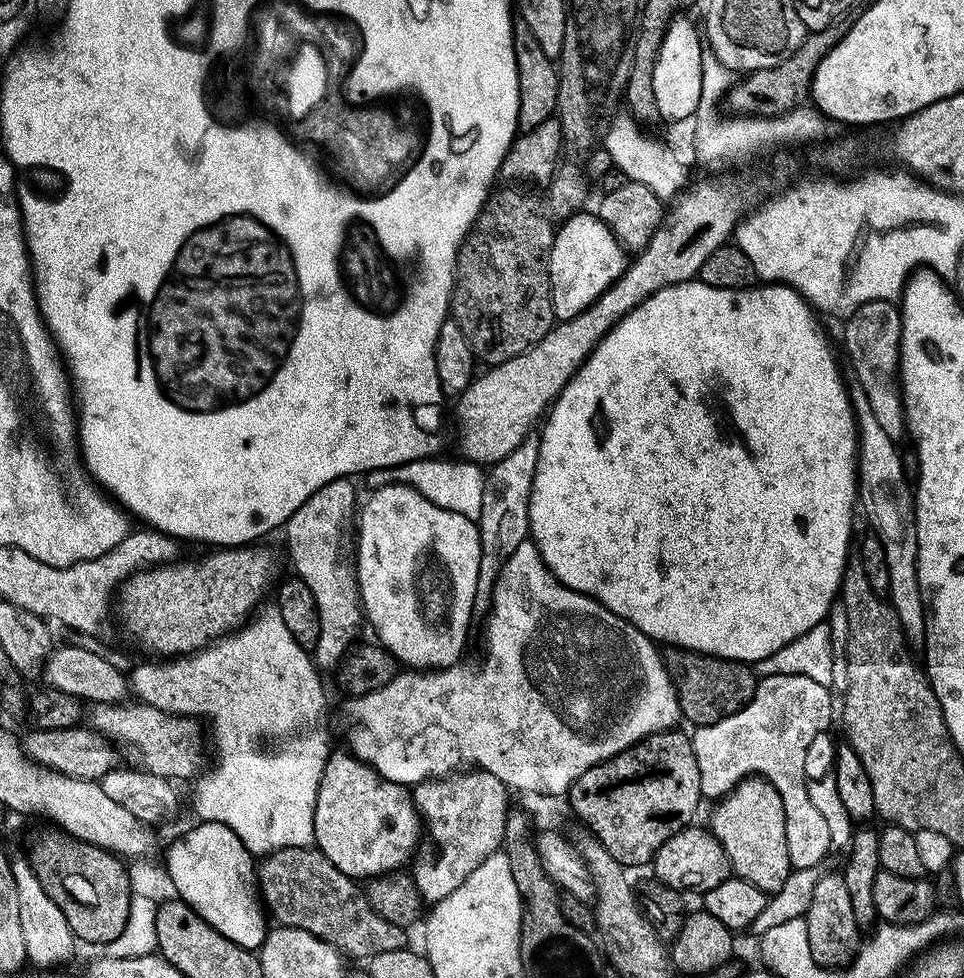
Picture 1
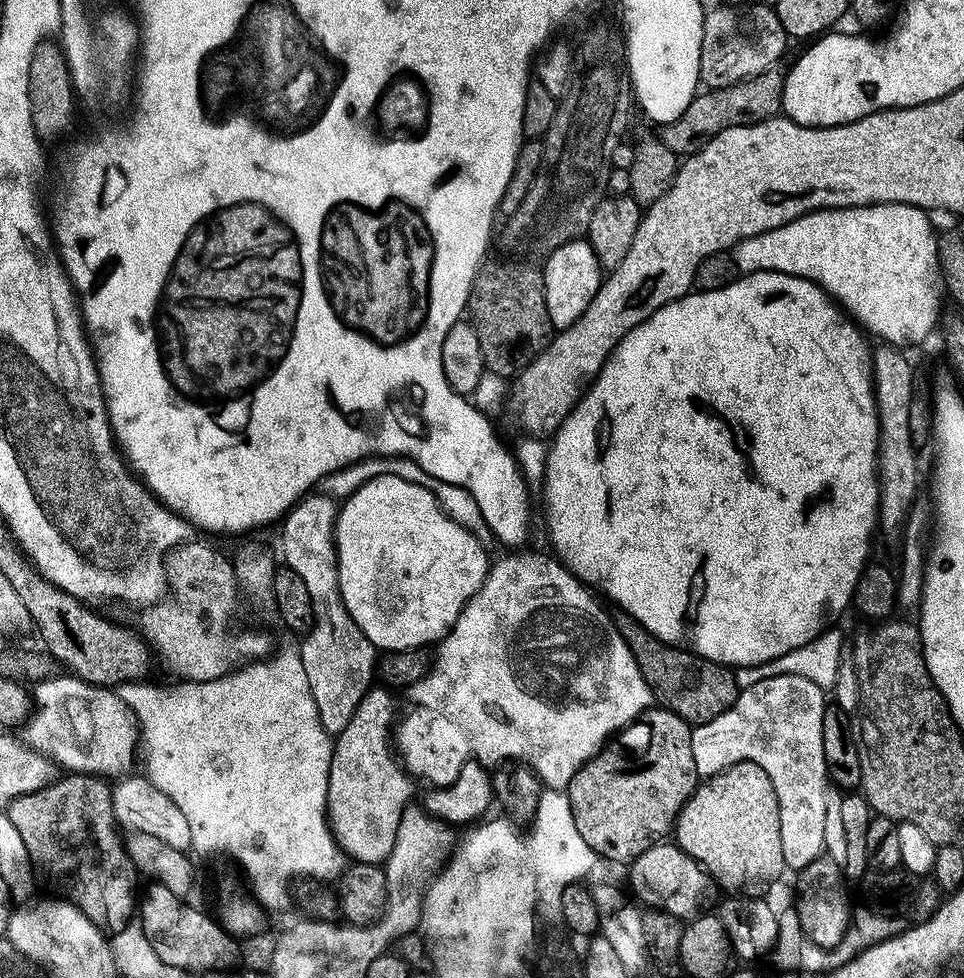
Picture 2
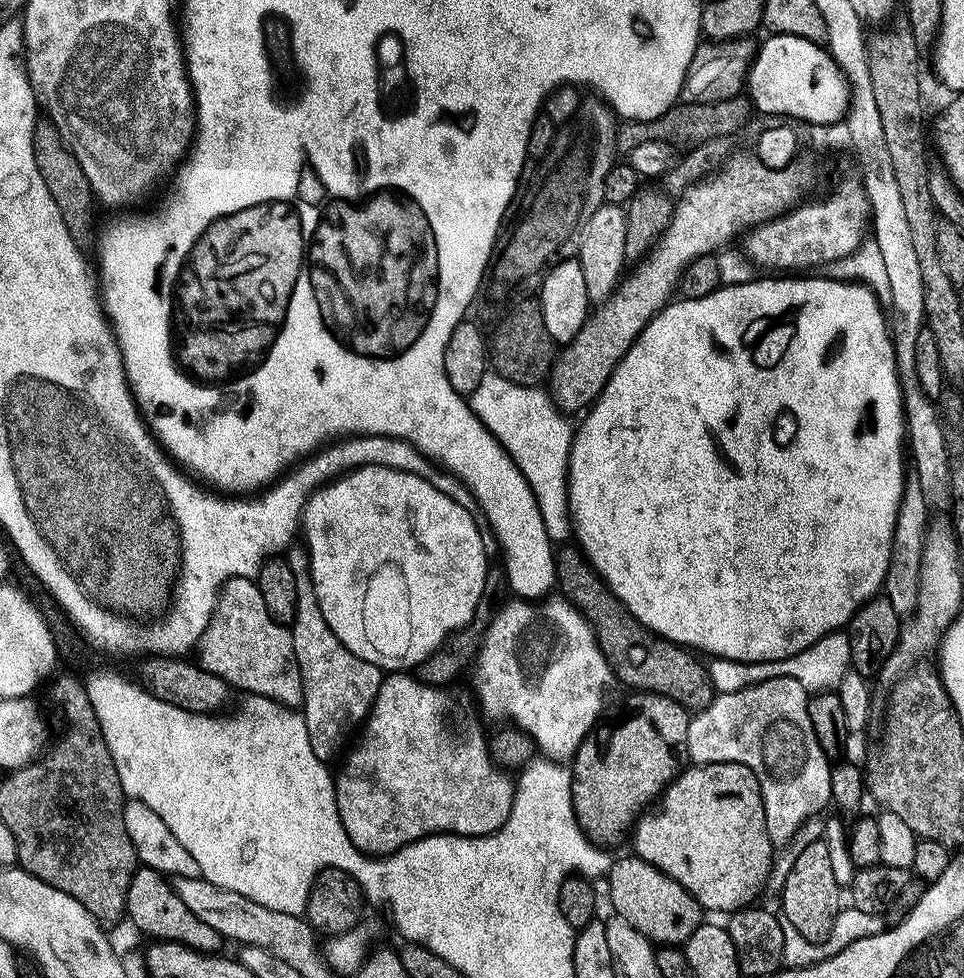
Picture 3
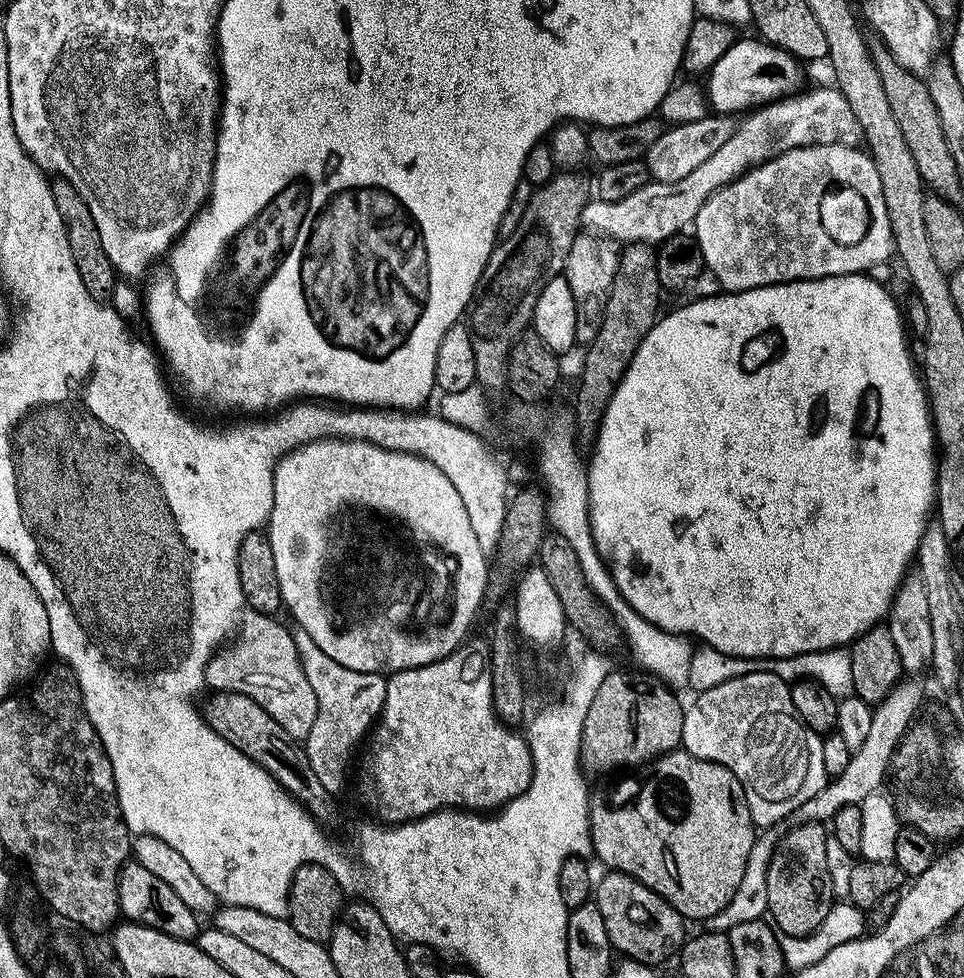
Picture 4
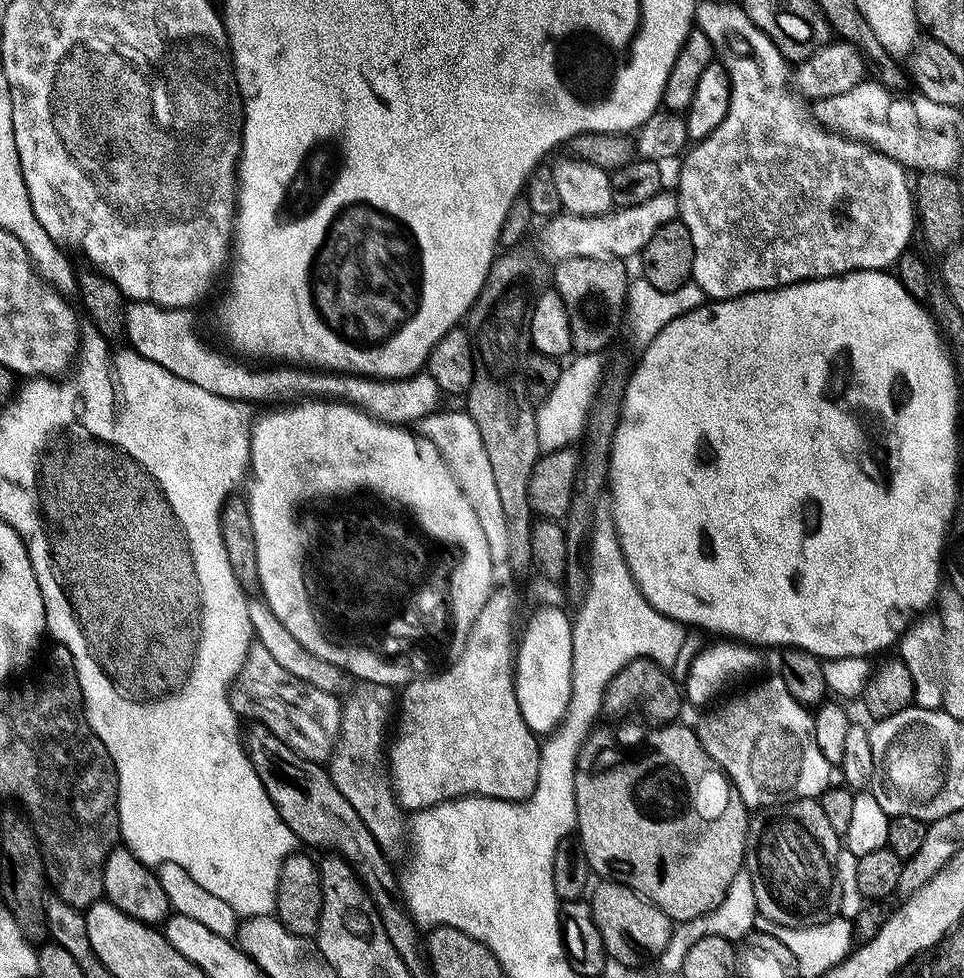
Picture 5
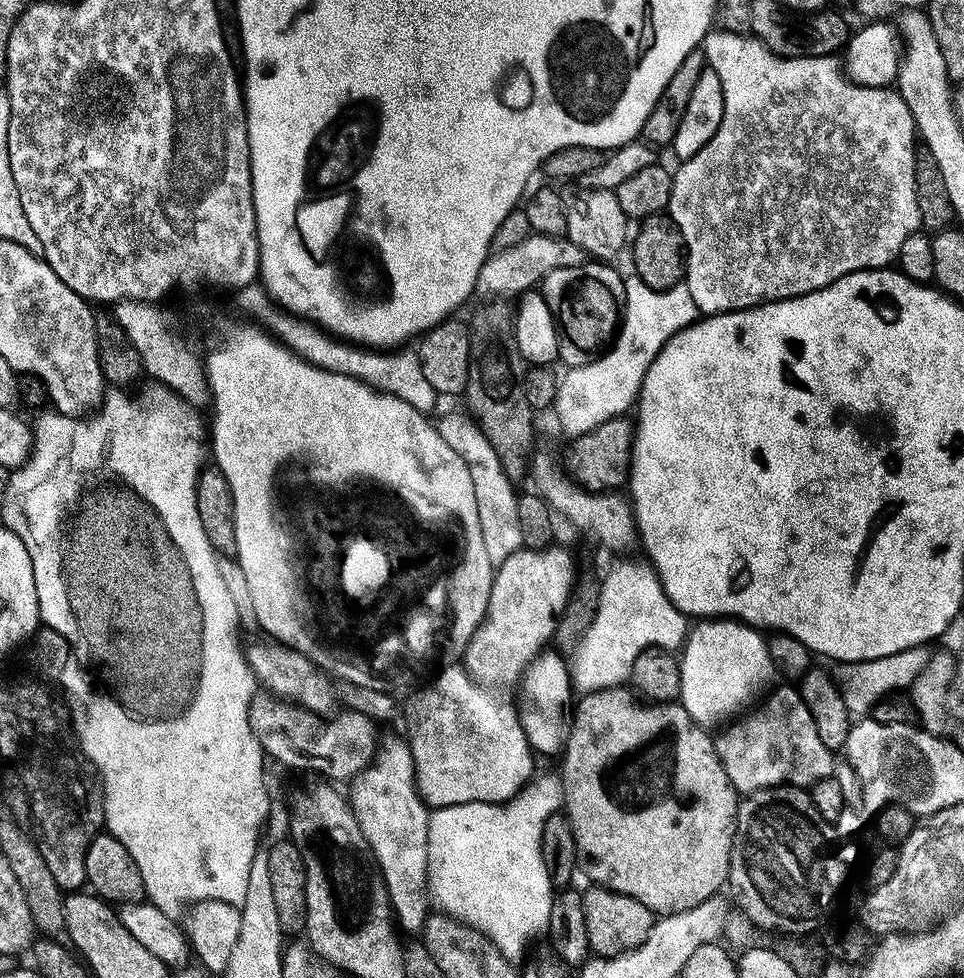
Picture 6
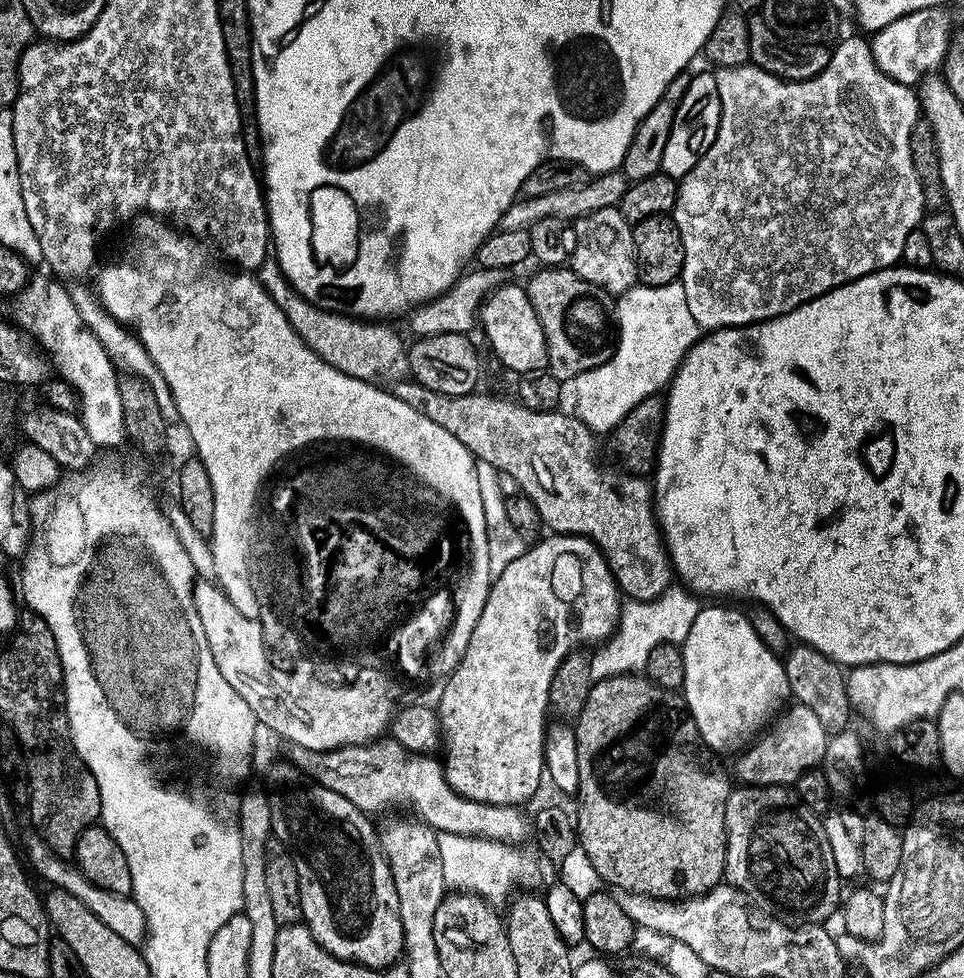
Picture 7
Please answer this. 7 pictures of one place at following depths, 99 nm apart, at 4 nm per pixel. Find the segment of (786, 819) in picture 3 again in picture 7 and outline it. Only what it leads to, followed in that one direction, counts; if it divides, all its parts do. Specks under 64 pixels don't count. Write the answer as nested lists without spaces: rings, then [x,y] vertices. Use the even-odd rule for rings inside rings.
[[[793,703],[785,707],[768,725],[767,729],[755,737],[739,753],[740,761],[736,764],[736,772],[743,783],[748,786],[769,788],[772,784],[781,786],[795,785],[796,779],[806,770],[817,767],[826,754],[830,733],[818,722],[814,710],[806,710],[806,706]]]

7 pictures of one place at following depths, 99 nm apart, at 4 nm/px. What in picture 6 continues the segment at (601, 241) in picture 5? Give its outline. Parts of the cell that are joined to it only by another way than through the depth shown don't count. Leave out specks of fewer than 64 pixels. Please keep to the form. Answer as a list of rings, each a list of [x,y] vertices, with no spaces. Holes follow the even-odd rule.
[[[529,234],[522,242],[518,242],[518,246],[512,246],[510,250],[495,250],[485,258],[482,270],[478,270],[475,295],[481,296],[481,301],[484,302],[501,298],[516,298],[522,292],[535,289],[543,281],[544,276],[550,274],[550,270],[566,270],[566,266],[578,266],[585,263],[585,260],[585,252],[567,238]]]

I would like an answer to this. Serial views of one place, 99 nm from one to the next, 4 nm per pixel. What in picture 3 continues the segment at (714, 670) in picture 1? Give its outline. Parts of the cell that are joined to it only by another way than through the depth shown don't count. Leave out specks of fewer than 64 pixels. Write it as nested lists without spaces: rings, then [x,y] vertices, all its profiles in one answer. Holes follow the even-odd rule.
[[[571,547],[557,551],[556,584],[559,593],[588,619],[615,679],[635,691],[662,694],[689,712],[708,706],[714,693],[703,663],[700,664],[698,658],[681,645],[664,640],[642,627],[596,574],[583,553],[577,547]]]

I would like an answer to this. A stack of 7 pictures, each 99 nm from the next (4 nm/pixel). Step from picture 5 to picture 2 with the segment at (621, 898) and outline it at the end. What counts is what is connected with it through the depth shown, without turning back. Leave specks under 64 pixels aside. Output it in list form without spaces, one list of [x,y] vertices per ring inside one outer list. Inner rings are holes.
[[[657,842],[632,861],[627,869],[628,880],[632,883],[631,895],[641,905],[658,912],[668,912],[682,922],[696,919],[705,911],[718,889],[707,870],[690,854],[683,852],[674,842]]]

